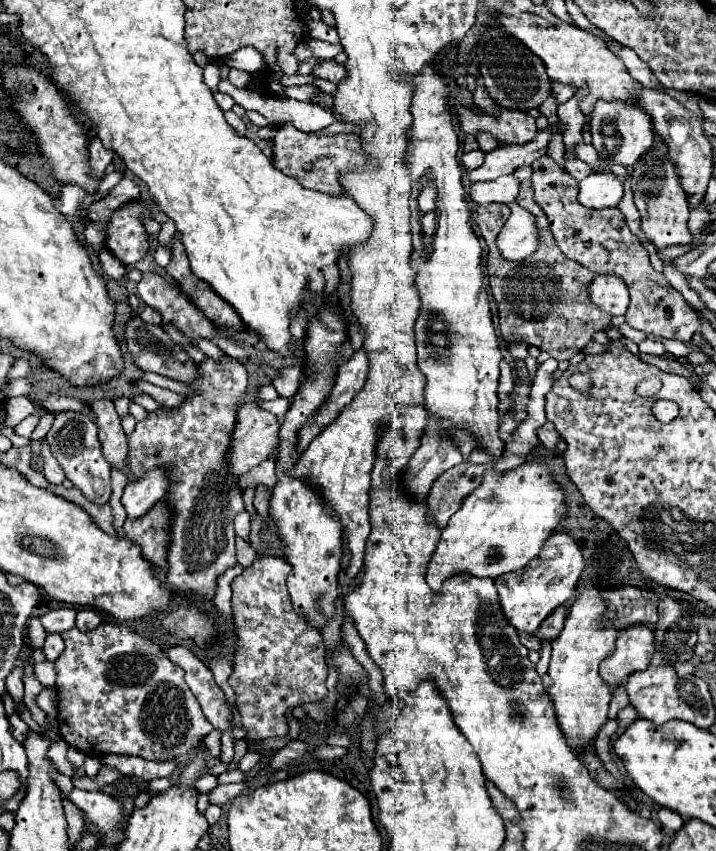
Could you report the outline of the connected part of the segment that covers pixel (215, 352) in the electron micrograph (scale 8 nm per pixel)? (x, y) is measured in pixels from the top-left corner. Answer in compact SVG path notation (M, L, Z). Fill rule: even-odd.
M195 342L195 346L197 346L205 356L209 356L209 358L213 358L213 360L219 360L219 358L223 356L223 352L221 352L215 344L209 344L209 342Z

